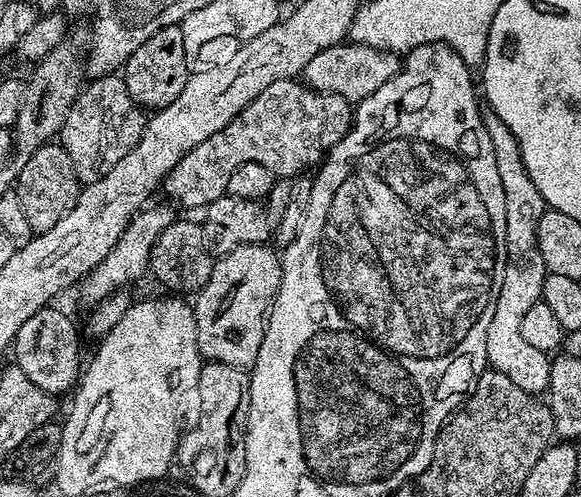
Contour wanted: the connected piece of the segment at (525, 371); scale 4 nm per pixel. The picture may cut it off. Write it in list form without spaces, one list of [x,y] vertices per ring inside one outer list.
[[[491,112],[484,114],[484,127],[490,136],[490,144],[494,144],[494,160],[498,168],[498,180],[502,180],[502,196],[506,196],[506,244],[502,251],[508,257],[508,267],[498,274],[498,285],[494,291],[494,301],[488,315],[486,327],[486,350],[488,366],[502,372],[502,376],[514,380],[518,388],[528,394],[540,396],[547,391],[550,384],[549,355],[542,350],[534,349],[531,344],[522,340],[522,316],[534,308],[536,302],[544,297],[544,261],[542,252],[538,252],[538,220],[542,220],[546,209],[542,192],[534,188],[534,180],[526,172],[526,164],[522,164],[522,152],[518,148],[518,140]]]

